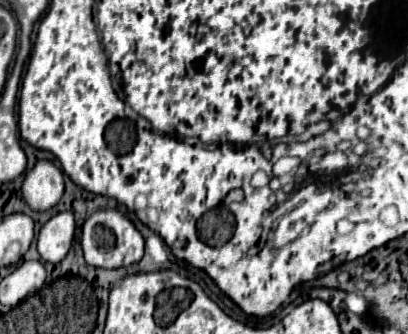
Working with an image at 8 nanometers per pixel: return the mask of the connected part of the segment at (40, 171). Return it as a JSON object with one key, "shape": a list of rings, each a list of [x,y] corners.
{"shape":[[[48,160],[36,162],[32,170],[26,172],[22,184],[22,198],[34,212],[44,212],[54,208],[64,194],[64,176]]]}

